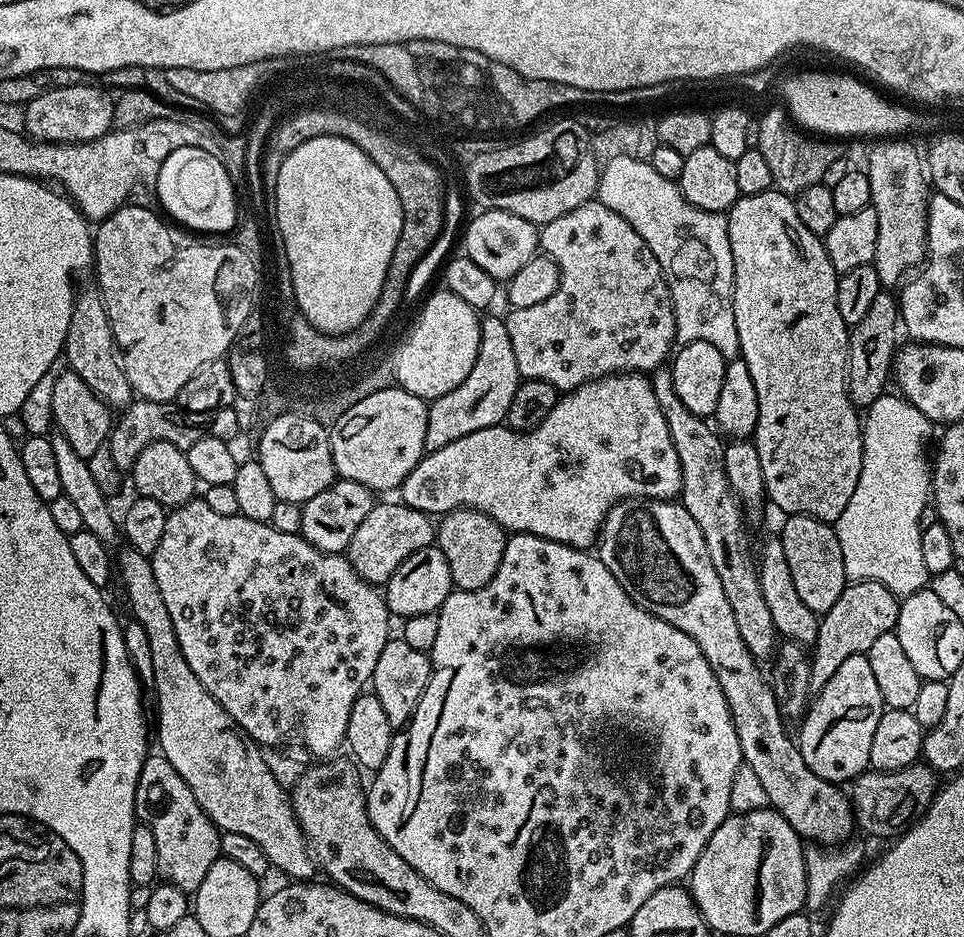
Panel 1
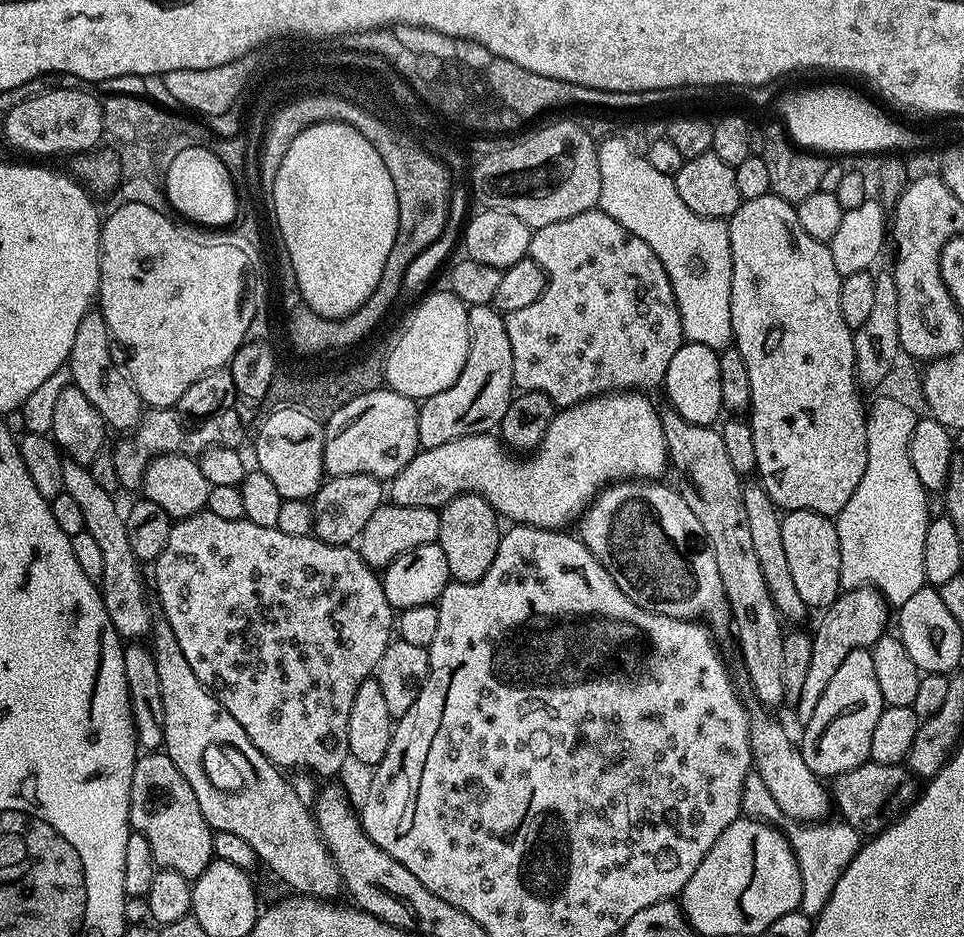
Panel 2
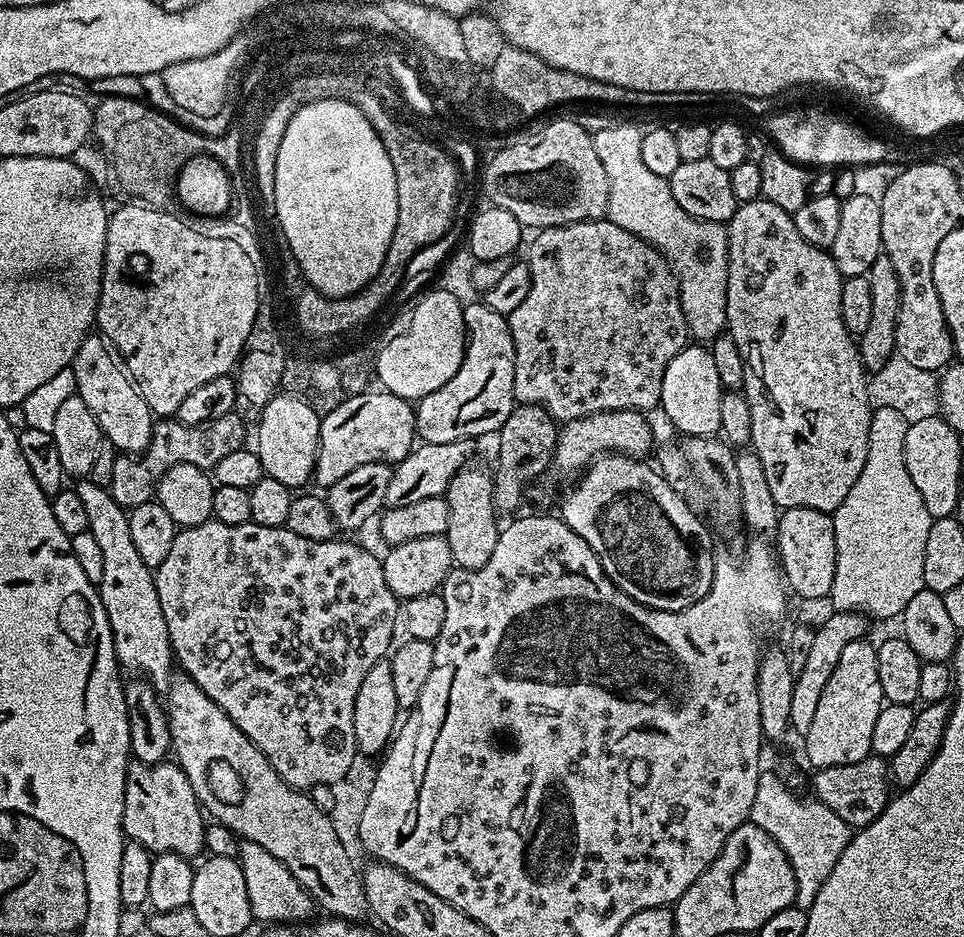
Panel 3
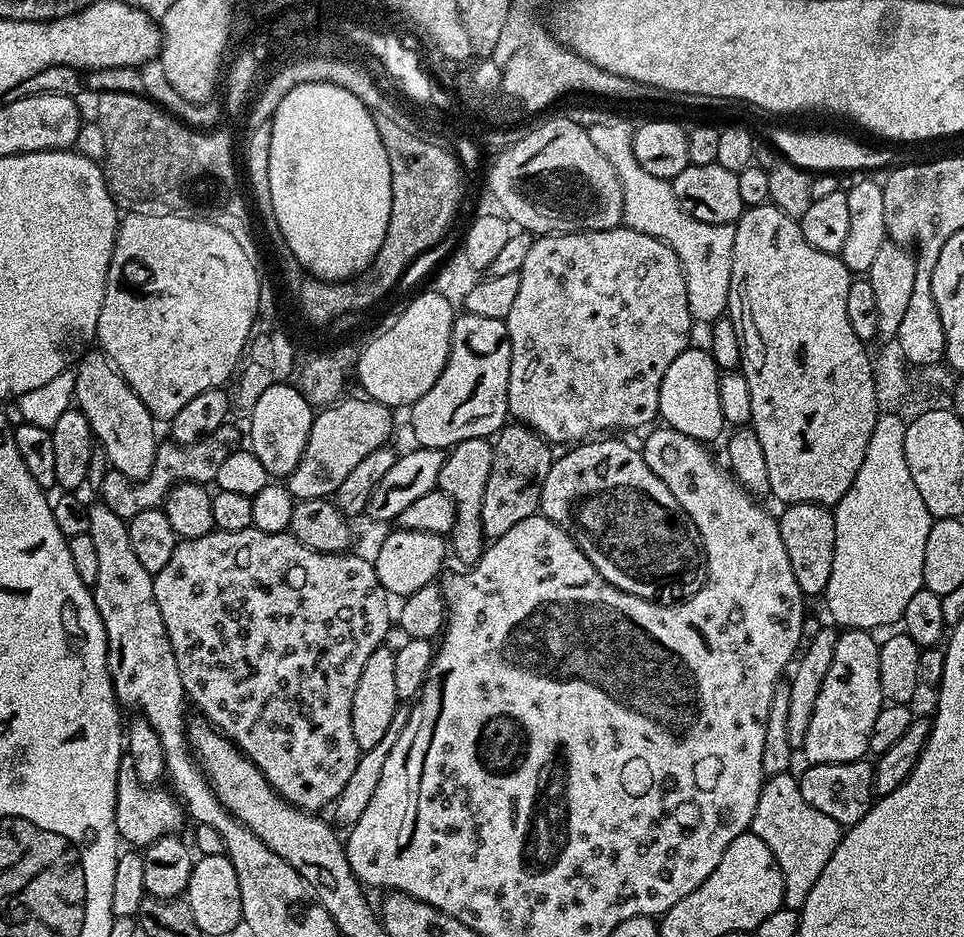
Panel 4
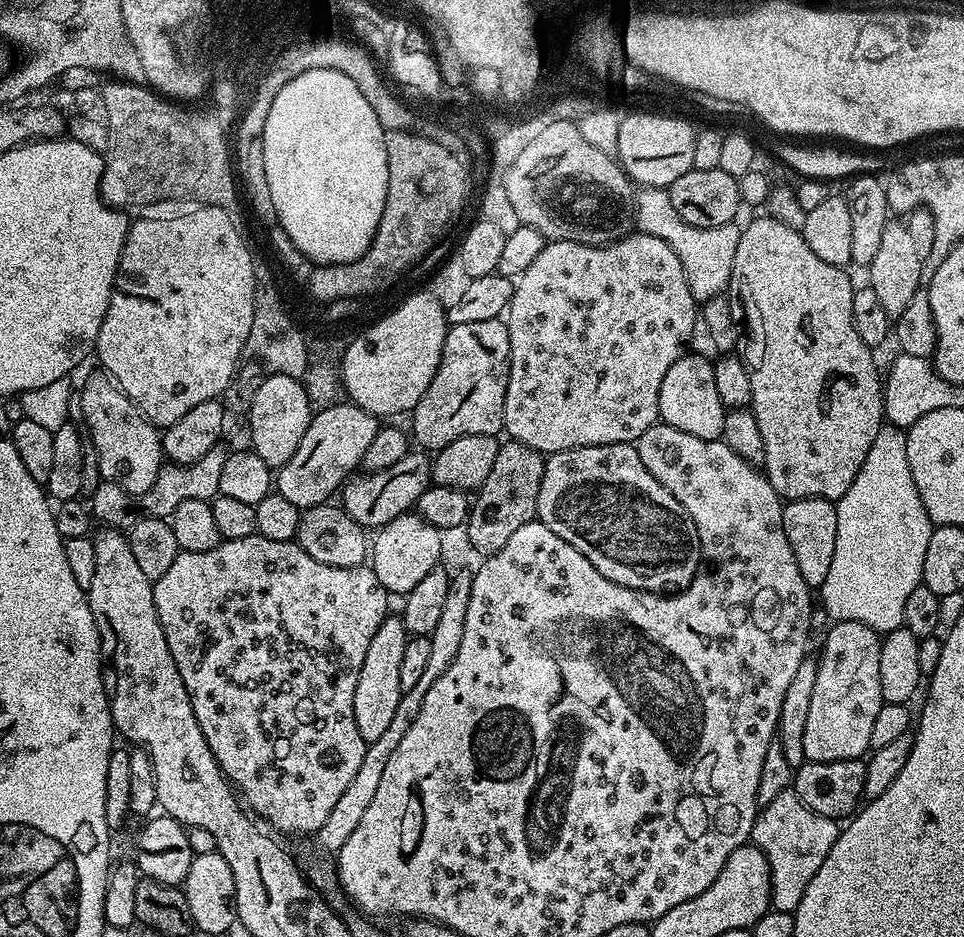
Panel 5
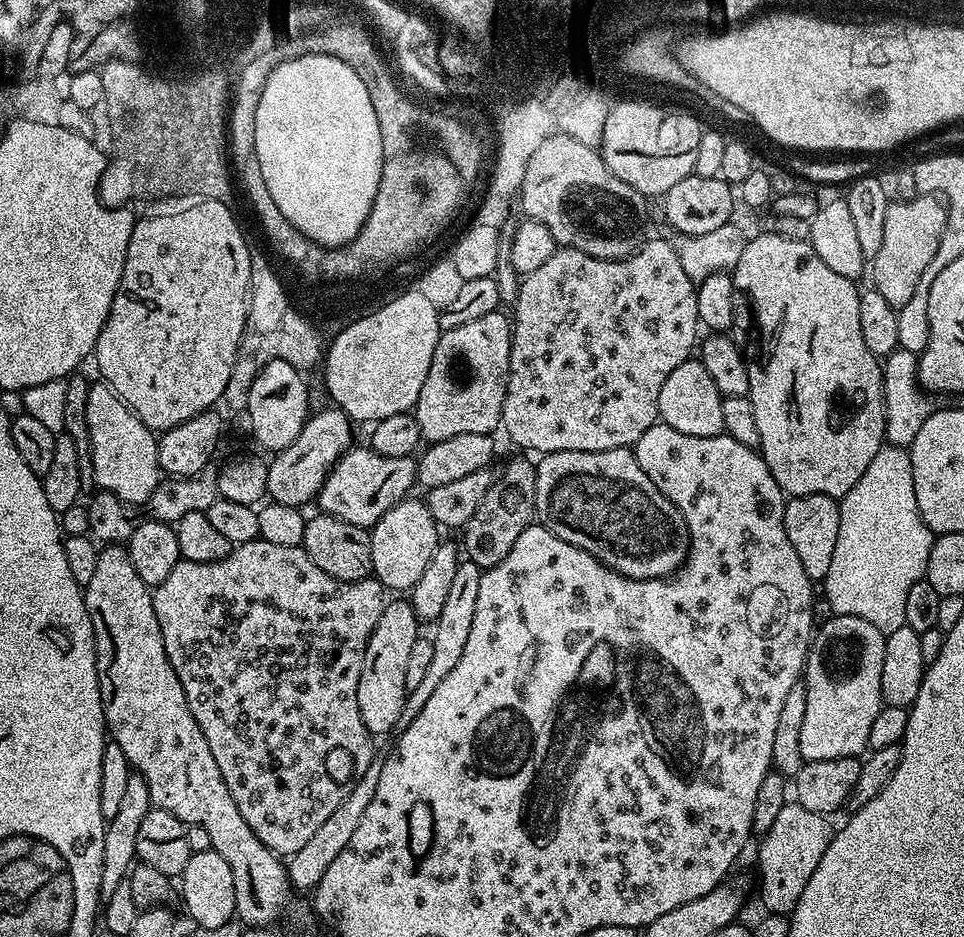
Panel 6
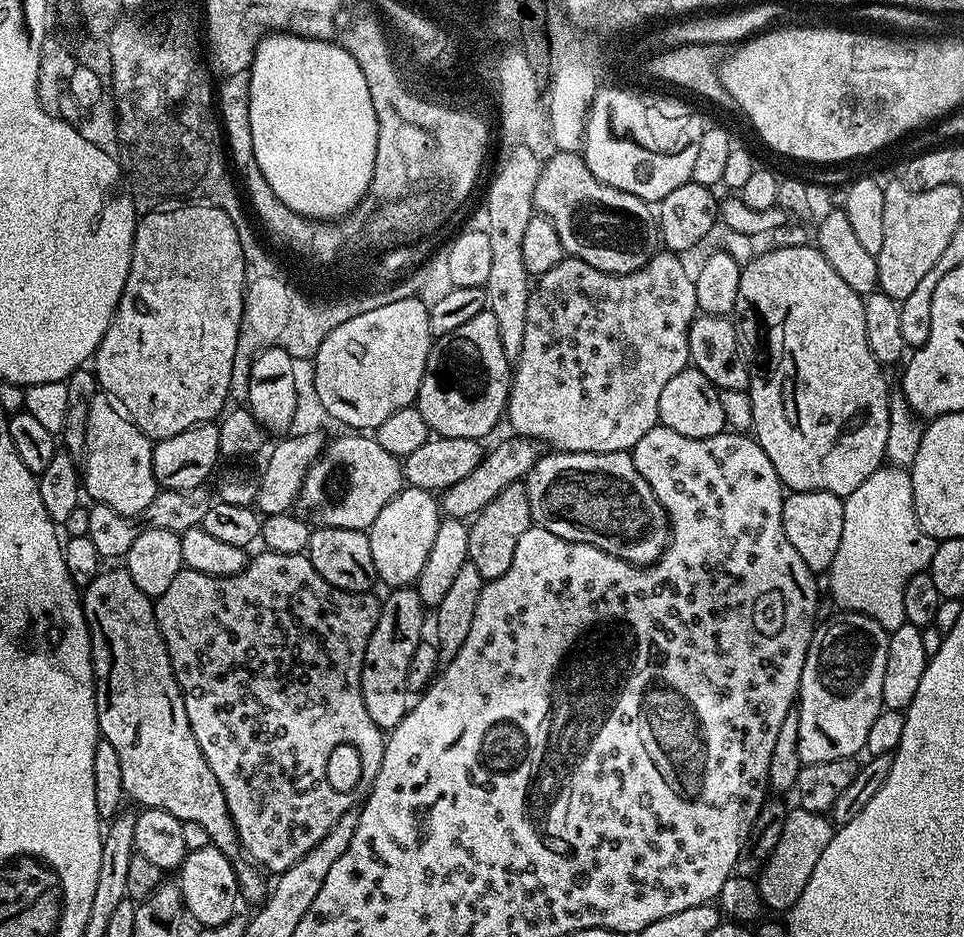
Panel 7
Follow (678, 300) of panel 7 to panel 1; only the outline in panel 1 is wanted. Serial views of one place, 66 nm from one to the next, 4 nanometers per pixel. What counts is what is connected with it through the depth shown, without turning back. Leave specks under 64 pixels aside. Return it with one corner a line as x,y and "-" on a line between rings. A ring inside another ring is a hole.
590,199
582,206
570,210
570,214
562,214
562,218
554,218
554,222
543,225
538,232
538,248
558,266
560,271
558,290
554,290
554,294
550,294
550,298
546,298
546,302
538,302
538,306
530,306
526,310
511,309
507,313
509,316
506,316
504,320
506,330
510,330
510,343
514,345
514,362
518,362
518,370
524,380
541,380
552,384
556,387
557,393
563,394
571,392
573,388
582,386
591,380
599,380
601,376
611,376
621,372
651,374
669,359
670,353
673,351
672,344
677,343
670,290
666,286
664,275
658,266
658,258
654,258
650,246
646,246
646,242
642,242
638,230
634,230
634,226
630,226
630,222
626,222
626,218
614,214
614,210
610,210
605,204
600,203
599,199

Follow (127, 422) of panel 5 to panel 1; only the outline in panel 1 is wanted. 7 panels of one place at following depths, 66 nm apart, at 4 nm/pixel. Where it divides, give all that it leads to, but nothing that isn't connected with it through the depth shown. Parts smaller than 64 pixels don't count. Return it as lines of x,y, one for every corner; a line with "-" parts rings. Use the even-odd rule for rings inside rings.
81,287
77,291
62,356
65,361
68,359
67,367
71,372
78,374
78,378
82,378
82,382
86,382
86,386
90,386
90,390
94,390
94,394
102,398
109,409
123,410
132,403
134,393
118,359
116,339
112,336
110,318
99,287

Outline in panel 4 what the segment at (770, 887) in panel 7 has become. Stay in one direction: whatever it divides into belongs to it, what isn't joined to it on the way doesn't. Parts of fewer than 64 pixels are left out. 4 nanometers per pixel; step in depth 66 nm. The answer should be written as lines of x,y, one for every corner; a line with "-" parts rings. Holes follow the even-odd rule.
787,771
765,779
758,794
758,806
754,806
750,830
770,846
770,854
774,854
782,870
784,907
798,910
806,902
806,894
814,890
814,882
821,880
822,870
826,870
826,862
830,862
830,854
834,854
840,841
842,826
822,814
822,810
814,810
814,806
802,798
799,779
792,775

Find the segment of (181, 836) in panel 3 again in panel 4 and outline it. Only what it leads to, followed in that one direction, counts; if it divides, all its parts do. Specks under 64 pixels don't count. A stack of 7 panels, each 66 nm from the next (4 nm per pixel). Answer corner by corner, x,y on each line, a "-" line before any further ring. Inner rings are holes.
127,758
121,759
116,787
116,834
123,843
124,840
128,843
125,845
143,850
158,838
177,835
184,820
184,805
167,787
143,784
138,774
134,774
134,762

